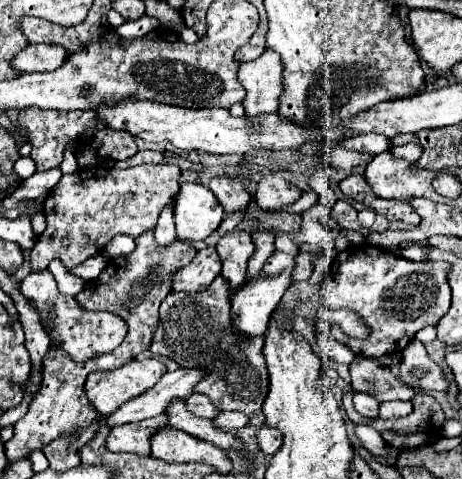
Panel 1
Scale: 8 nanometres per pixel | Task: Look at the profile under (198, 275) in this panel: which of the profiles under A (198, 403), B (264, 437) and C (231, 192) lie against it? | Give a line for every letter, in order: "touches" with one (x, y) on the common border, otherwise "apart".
A: apart
B: apart
C: apart

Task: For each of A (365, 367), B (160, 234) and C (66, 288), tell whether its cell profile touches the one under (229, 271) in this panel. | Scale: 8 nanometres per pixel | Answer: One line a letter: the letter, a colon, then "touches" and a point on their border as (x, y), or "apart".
A: apart
B: apart
C: apart

